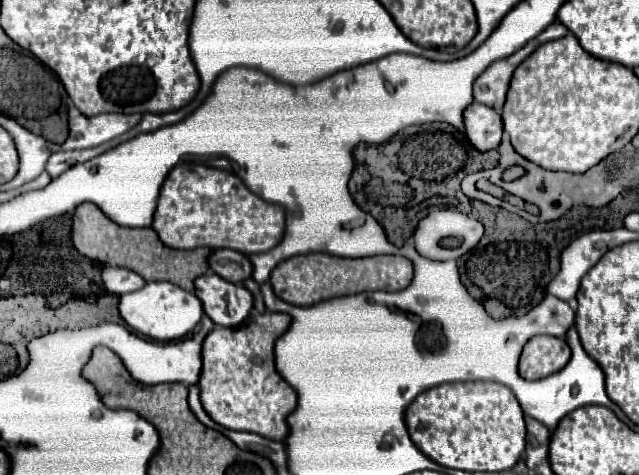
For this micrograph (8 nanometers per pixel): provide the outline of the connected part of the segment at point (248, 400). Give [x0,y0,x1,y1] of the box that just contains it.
[199,313,297,441]

